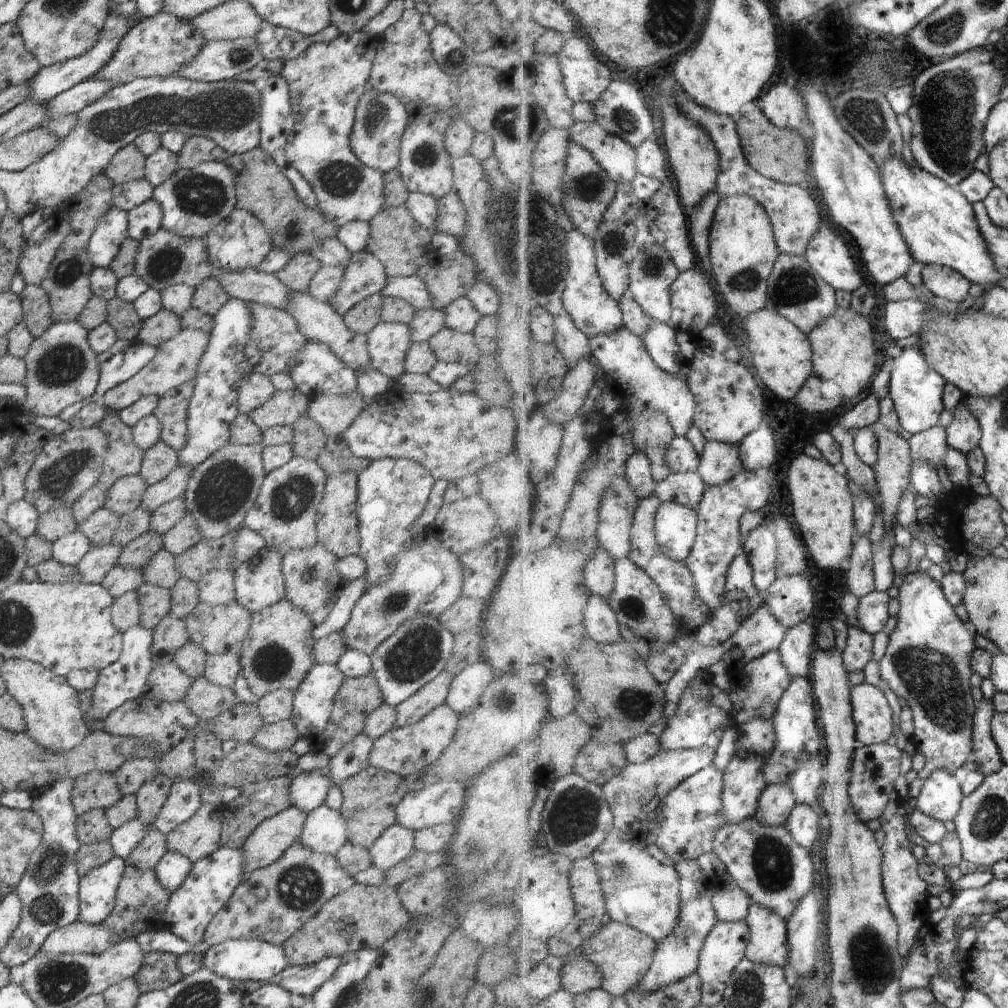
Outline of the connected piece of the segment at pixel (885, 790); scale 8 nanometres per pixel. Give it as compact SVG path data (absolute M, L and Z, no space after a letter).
M880 743L864 745L857 749L851 793L856 812L859 812L860 818L864 822L870 819L880 819L884 816L884 812L890 804L892 793L896 791L896 782L898 782L900 770L902 770L900 768L902 758L904 758L904 752L897 745Z

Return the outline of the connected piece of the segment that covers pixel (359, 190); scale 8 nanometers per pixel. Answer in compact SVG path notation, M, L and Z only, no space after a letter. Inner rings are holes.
M363 31L342 33L328 43L315 43L297 58L283 64L281 76L286 80L291 97L291 108L295 117L292 135L287 138L285 155L288 164L304 176L316 194L316 210L329 218L337 227L350 221L372 220L384 209L384 173L364 166L350 148L355 113L360 98L367 92L374 56L381 42L378 37L366 35Z

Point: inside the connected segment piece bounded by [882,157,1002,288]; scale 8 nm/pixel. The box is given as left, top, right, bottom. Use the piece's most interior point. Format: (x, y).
(940, 224)

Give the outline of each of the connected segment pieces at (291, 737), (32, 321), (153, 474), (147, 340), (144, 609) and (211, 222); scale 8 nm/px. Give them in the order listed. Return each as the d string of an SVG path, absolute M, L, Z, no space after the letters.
M288 719L274 724L263 723L250 743L266 752L280 752L290 750L299 739L294 724Z
M26 285L19 297L23 321L34 338L42 336L54 323L48 293L42 285Z
M158 440L156 444L152 445L152 448L144 451L139 475L148 485L153 485L164 480L178 466L177 451L170 448L168 444L164 444L162 440Z
M162 308L154 316L143 320L137 339L140 344L158 347L166 340L174 338L182 329L182 317Z
M144 583L137 593L140 601L140 625L153 630L171 612L170 589Z
M206 161L191 169L178 169L168 177L168 180L153 188L153 198L162 208L161 227L182 238L204 239L216 224L220 224L224 218L228 218L230 213L237 208L236 184L231 169L222 161Z

